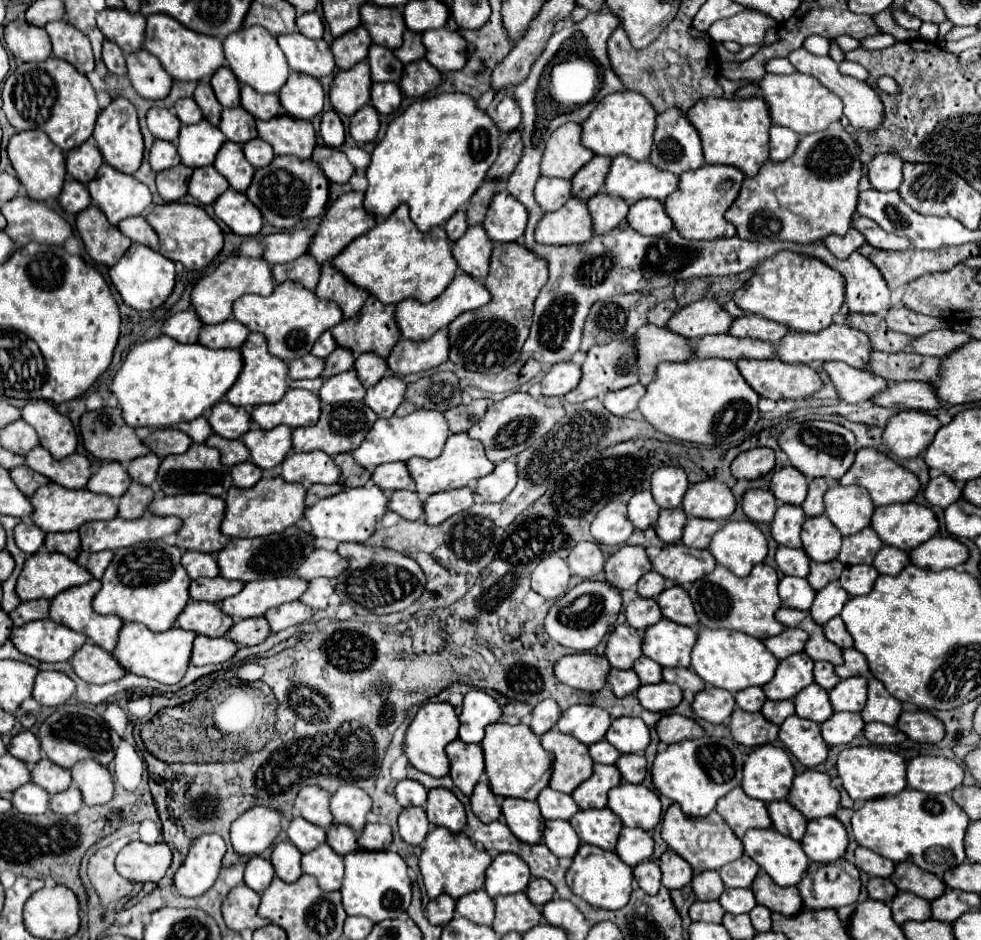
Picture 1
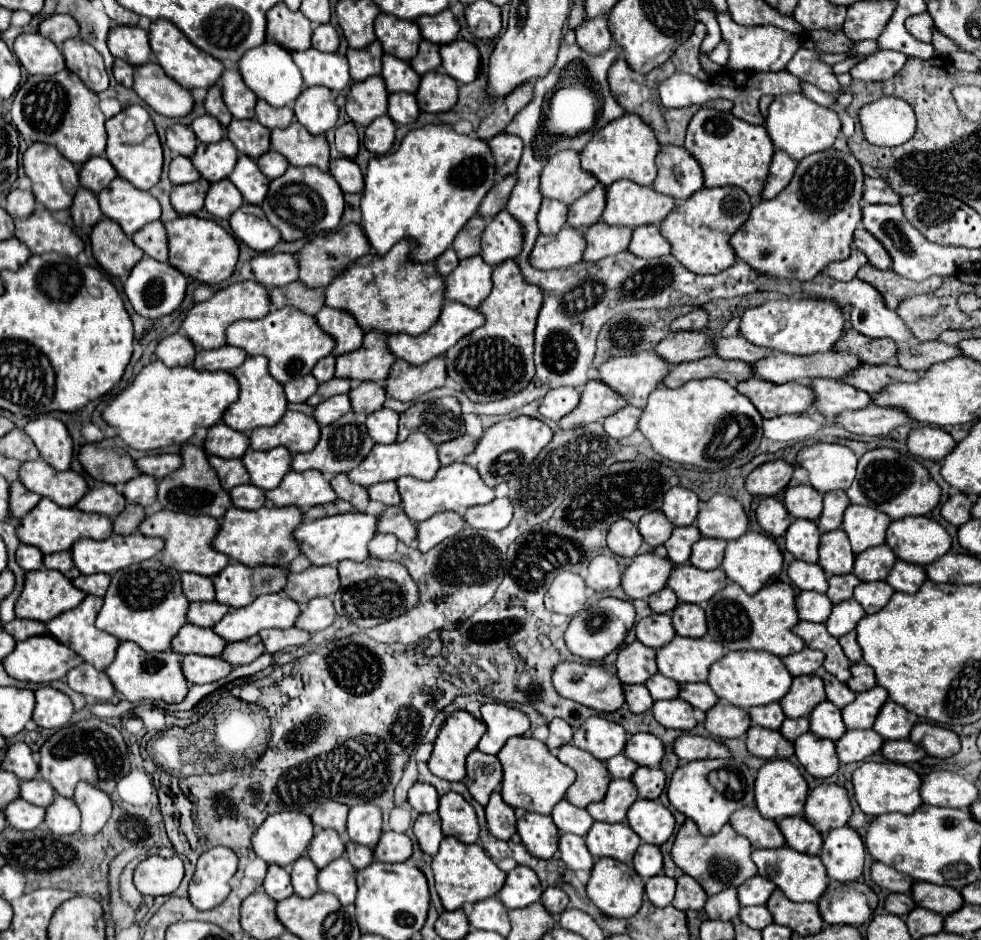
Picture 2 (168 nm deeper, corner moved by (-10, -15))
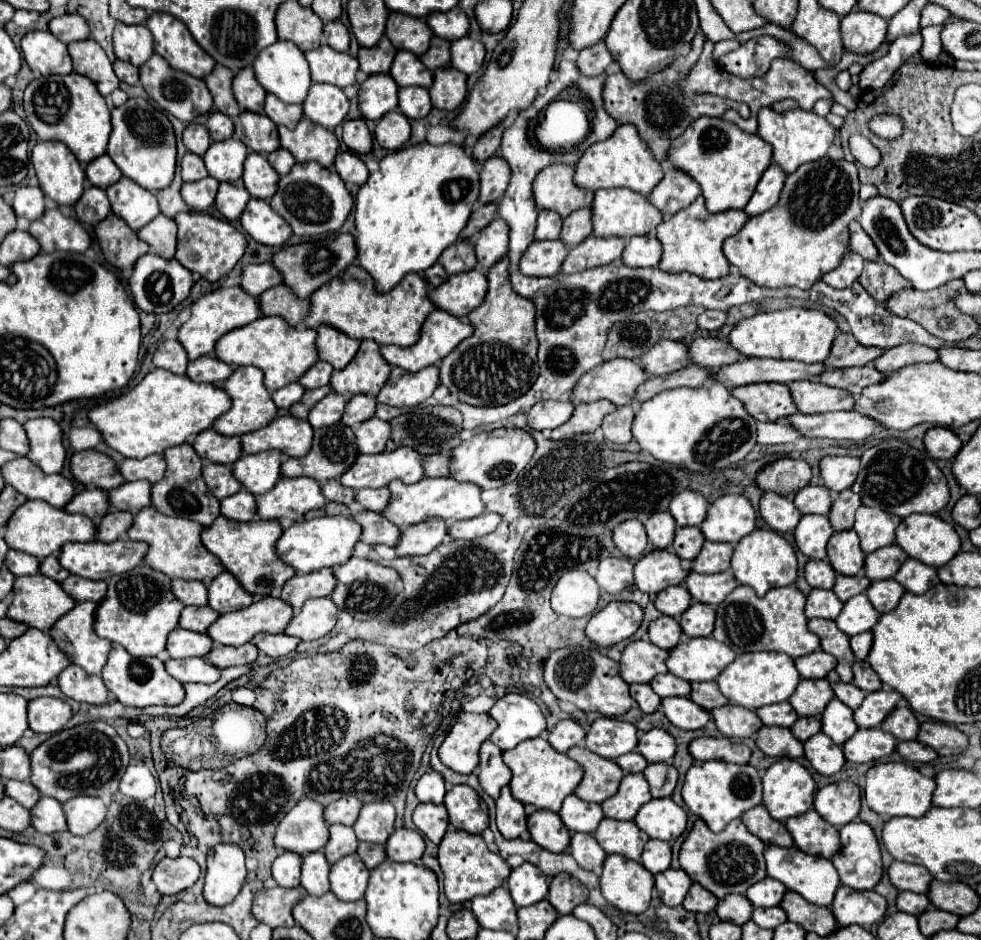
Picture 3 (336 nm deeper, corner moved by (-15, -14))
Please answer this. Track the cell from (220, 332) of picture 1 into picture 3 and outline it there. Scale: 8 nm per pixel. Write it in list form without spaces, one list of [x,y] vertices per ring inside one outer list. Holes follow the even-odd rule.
[[[199,357],[195,361],[189,361],[185,375],[195,383],[221,385],[231,373],[233,373],[233,367],[223,361],[215,357]]]

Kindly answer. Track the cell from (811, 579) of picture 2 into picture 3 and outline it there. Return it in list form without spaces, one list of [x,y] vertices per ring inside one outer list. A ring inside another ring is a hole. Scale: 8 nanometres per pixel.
[[[809,561],[805,567],[805,577],[811,587],[833,589],[835,585],[835,569],[829,561]]]

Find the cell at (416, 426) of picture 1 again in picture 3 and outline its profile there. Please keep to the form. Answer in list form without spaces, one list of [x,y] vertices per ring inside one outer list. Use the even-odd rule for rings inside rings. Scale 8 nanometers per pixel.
[[[399,447],[391,453],[359,455],[359,459],[349,467],[339,479],[349,489],[365,487],[385,487],[389,481],[399,479],[407,485],[423,479],[421,455],[409,447]]]

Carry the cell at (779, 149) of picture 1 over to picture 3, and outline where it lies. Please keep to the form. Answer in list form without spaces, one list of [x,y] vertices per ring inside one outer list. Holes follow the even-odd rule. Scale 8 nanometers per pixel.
[[[775,163],[767,167],[767,171],[761,175],[759,183],[757,183],[757,189],[753,193],[753,197],[749,199],[749,203],[745,205],[745,213],[749,217],[755,217],[755,215],[761,215],[765,213],[771,205],[777,203],[779,199],[779,193],[783,189],[783,183],[785,183],[785,173],[781,167],[777,167]]]

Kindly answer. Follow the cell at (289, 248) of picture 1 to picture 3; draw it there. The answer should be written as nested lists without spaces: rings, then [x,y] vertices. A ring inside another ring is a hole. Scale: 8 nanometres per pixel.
[[[259,263],[259,265],[245,265],[241,273],[239,287],[249,293],[251,297],[259,297],[263,291],[281,285],[283,277],[271,263]]]

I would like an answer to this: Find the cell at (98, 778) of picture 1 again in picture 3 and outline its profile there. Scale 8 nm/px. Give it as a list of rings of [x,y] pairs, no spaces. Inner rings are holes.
[[[79,795],[63,803],[63,811],[67,817],[67,829],[73,835],[87,835],[105,819],[107,805],[99,797]]]

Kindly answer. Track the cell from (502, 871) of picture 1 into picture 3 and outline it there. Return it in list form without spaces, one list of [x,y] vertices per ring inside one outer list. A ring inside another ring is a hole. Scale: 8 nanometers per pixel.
[[[523,863],[521,867],[513,869],[507,879],[507,887],[517,907],[527,907],[541,901],[549,889],[547,877],[531,863]]]

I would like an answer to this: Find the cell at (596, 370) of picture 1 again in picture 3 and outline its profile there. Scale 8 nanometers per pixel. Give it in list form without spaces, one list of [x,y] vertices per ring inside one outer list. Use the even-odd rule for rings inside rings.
[[[595,401],[595,403],[579,403],[571,415],[571,419],[553,429],[551,431],[551,439],[559,441],[559,439],[571,439],[573,435],[581,435],[581,433],[593,433],[597,427],[601,427],[605,415],[613,413],[617,407],[609,401]]]

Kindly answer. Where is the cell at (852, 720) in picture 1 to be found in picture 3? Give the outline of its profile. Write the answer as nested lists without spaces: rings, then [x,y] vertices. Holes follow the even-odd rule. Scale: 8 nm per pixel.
[[[859,729],[845,745],[845,759],[853,763],[869,763],[887,757],[895,751],[897,739],[877,729]]]

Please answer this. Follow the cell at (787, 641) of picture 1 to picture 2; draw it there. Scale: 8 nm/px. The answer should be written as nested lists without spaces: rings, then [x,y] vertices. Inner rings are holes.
[[[804,648],[796,654],[790,654],[790,656],[784,656],[782,658],[786,670],[792,674],[792,676],[802,676],[804,672],[806,674],[814,674],[822,662],[824,662],[824,652],[820,650],[810,650],[810,648]]]

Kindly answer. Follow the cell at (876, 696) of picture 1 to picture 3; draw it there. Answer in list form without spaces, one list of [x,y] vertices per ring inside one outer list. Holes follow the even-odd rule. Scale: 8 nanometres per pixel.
[[[897,707],[887,715],[887,719],[881,723],[881,729],[895,735],[899,741],[911,741],[917,737],[919,721],[911,713],[909,707]]]

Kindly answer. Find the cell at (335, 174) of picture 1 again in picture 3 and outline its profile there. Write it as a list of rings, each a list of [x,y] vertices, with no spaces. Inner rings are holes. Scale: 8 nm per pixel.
[[[351,151],[339,153],[335,157],[335,169],[337,169],[337,173],[343,181],[355,183],[355,185],[363,185],[369,177],[369,171],[367,171],[365,163]]]

